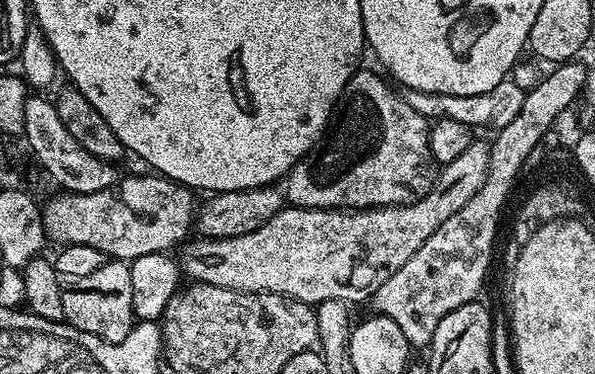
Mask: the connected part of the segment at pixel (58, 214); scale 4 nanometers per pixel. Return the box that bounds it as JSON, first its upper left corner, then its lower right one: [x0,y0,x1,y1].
[41,172,195,260]

